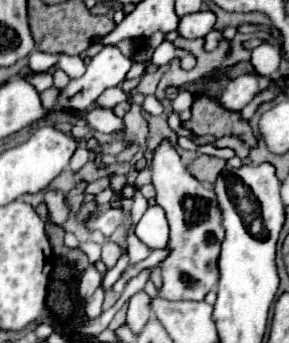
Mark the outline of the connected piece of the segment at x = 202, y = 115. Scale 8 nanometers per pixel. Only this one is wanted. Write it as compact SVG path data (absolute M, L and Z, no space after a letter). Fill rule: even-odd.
M200 96L194 100L192 118L188 122L182 122L182 126L196 136L238 136L248 148L254 148L258 144L256 136L250 130L250 124L240 120L238 112L222 108L216 100L210 100L208 96Z

